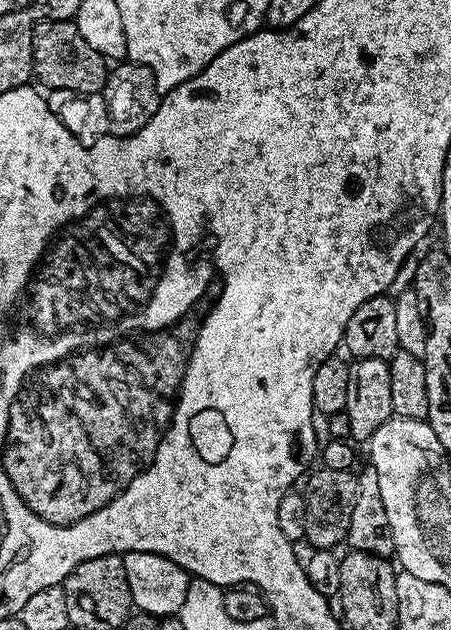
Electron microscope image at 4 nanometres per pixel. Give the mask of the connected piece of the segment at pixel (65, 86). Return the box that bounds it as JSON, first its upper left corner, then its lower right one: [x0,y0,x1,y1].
[32,20,110,94]

